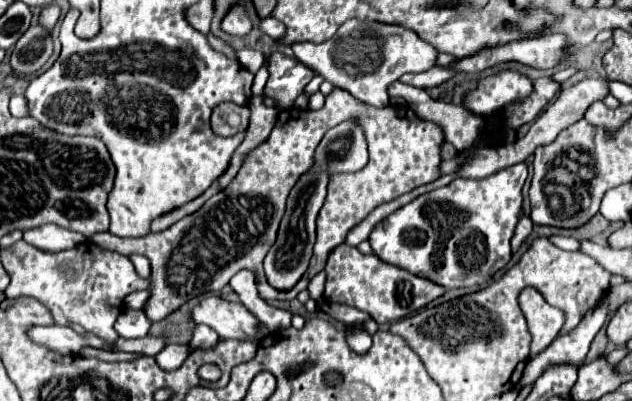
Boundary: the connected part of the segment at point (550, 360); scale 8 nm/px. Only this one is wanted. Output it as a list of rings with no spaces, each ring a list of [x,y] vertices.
[[[606,297],[600,301],[600,305],[596,309],[592,309],[576,329],[572,329],[570,333],[554,339],[550,343],[548,349],[544,349],[540,355],[536,355],[534,359],[530,359],[526,363],[524,375],[520,379],[520,385],[530,385],[538,379],[538,375],[554,363],[574,363],[580,365],[590,349],[590,343],[594,339],[594,335],[600,331],[600,327],[606,321]]]

